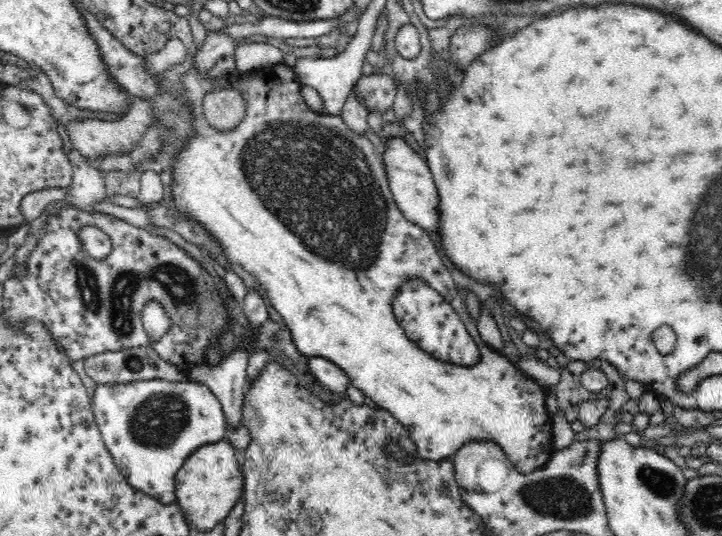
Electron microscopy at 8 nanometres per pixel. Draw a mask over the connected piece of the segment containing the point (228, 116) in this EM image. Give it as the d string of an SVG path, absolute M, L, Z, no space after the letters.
M236 90L208 92L204 96L205 121L216 131L231 131L243 122L246 111L245 99Z

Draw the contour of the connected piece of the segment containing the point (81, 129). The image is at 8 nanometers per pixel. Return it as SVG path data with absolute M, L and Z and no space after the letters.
M136 97L120 121L104 121L86 118L71 119L62 124L65 124L64 129L74 149L79 151L82 157L102 158L102 156L106 156L108 153L121 156L126 155L126 151L140 142L142 134L147 132L153 120L154 116L150 106Z

